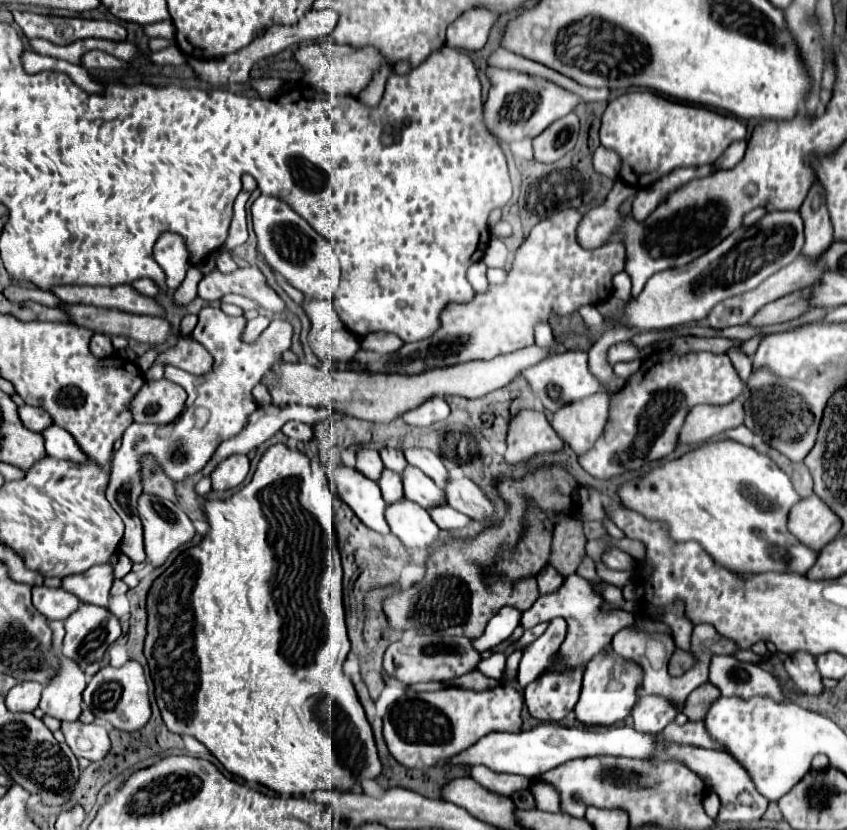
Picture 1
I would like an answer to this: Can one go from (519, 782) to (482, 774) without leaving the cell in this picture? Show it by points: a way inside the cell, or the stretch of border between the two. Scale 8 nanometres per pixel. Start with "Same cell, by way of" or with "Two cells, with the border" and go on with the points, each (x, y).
Same cell, by way of (501, 785)

